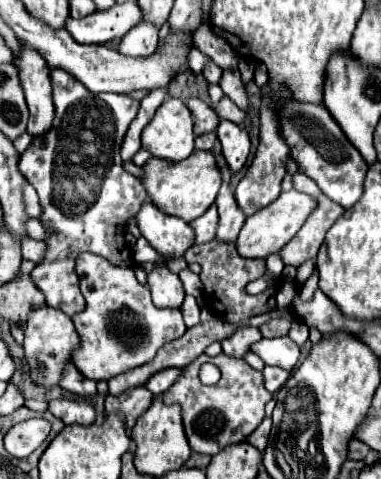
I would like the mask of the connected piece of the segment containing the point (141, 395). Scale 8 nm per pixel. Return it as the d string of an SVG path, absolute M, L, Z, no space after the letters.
M133 387L121 395L107 395L105 411L123 413L127 431L131 431L135 421L147 411L147 407L151 407L151 403L153 403L153 393L147 387Z

